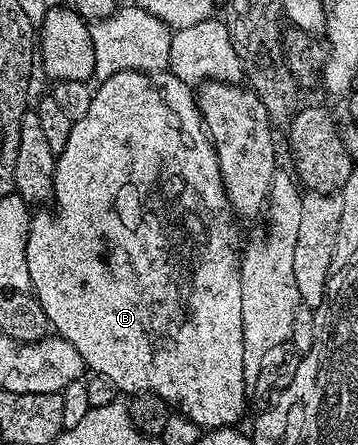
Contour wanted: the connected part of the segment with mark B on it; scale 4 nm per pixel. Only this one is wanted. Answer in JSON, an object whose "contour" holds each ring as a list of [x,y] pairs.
{"contour":[[[169,70],[155,71],[147,73],[144,71],[121,71],[112,77],[101,80],[93,88],[91,104],[88,113],[79,120],[74,121],[72,133],[68,133],[68,145],[57,152],[54,165],[54,197],[52,208],[54,207],[54,223],[46,223],[42,215],[35,214],[30,221],[30,232],[27,237],[27,263],[28,274],[31,278],[32,294],[35,299],[40,301],[44,313],[48,317],[51,328],[61,339],[66,339],[84,357],[87,368],[95,375],[102,375],[109,383],[113,383],[119,392],[133,393],[135,391],[151,391],[156,393],[166,402],[177,414],[186,415],[196,424],[199,429],[213,429],[215,427],[233,427],[239,421],[238,418],[246,411],[246,399],[248,403],[248,384],[244,377],[244,321],[242,320],[242,298],[240,289],[242,288],[242,260],[240,258],[240,243],[238,247],[238,227],[233,207],[230,206],[230,198],[226,196],[226,190],[222,184],[222,174],[218,158],[214,152],[213,145],[210,144],[210,138],[206,135],[206,126],[202,124],[202,115],[198,112],[198,101],[191,84],[180,81]]]}

